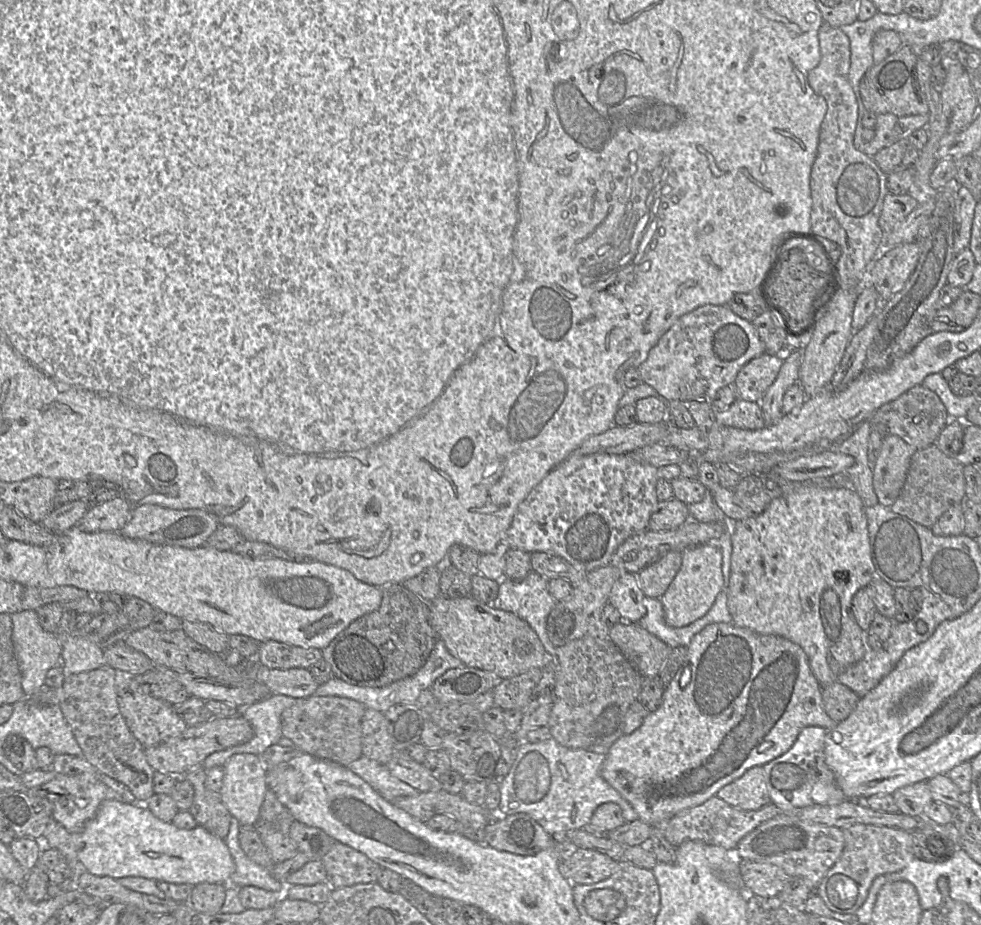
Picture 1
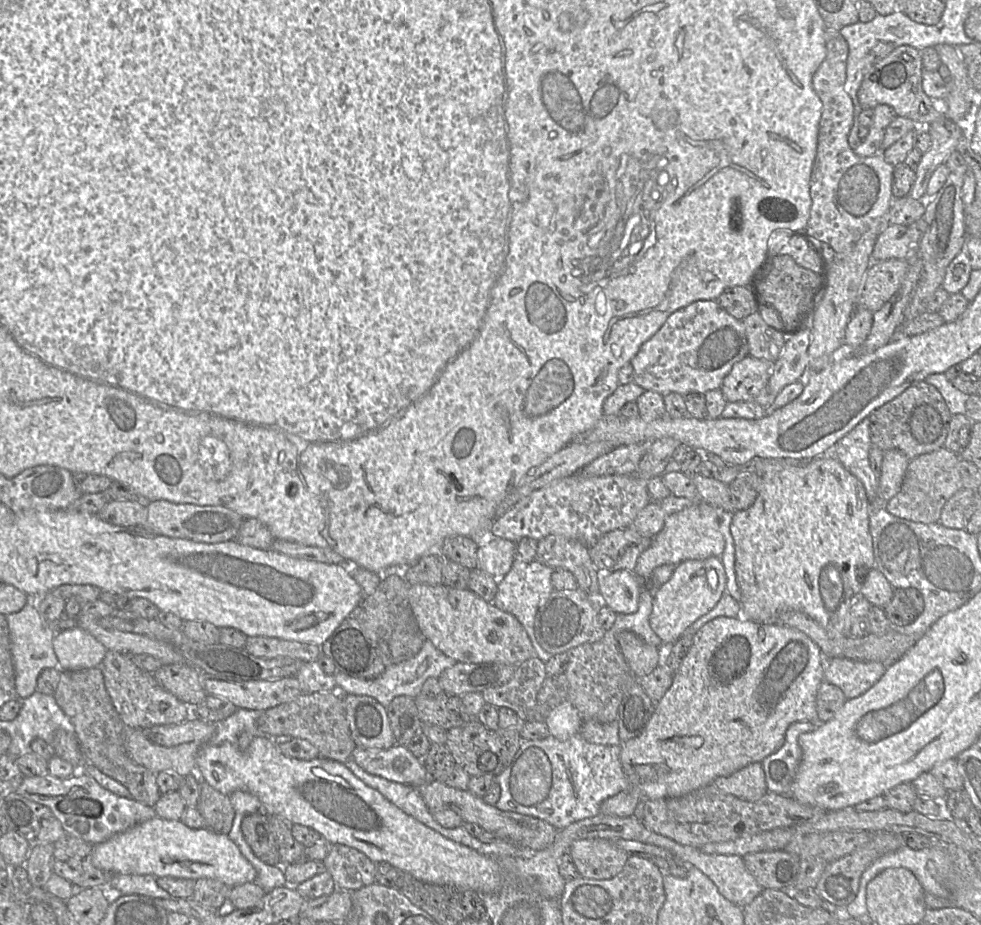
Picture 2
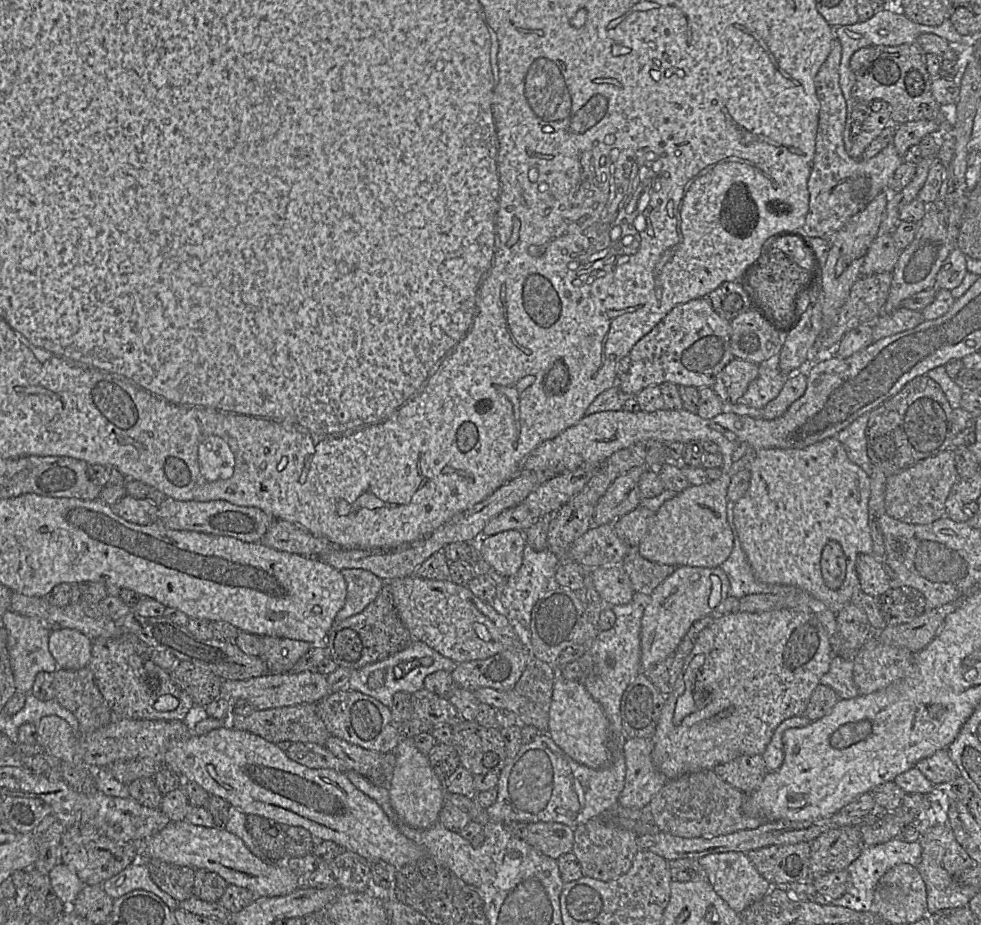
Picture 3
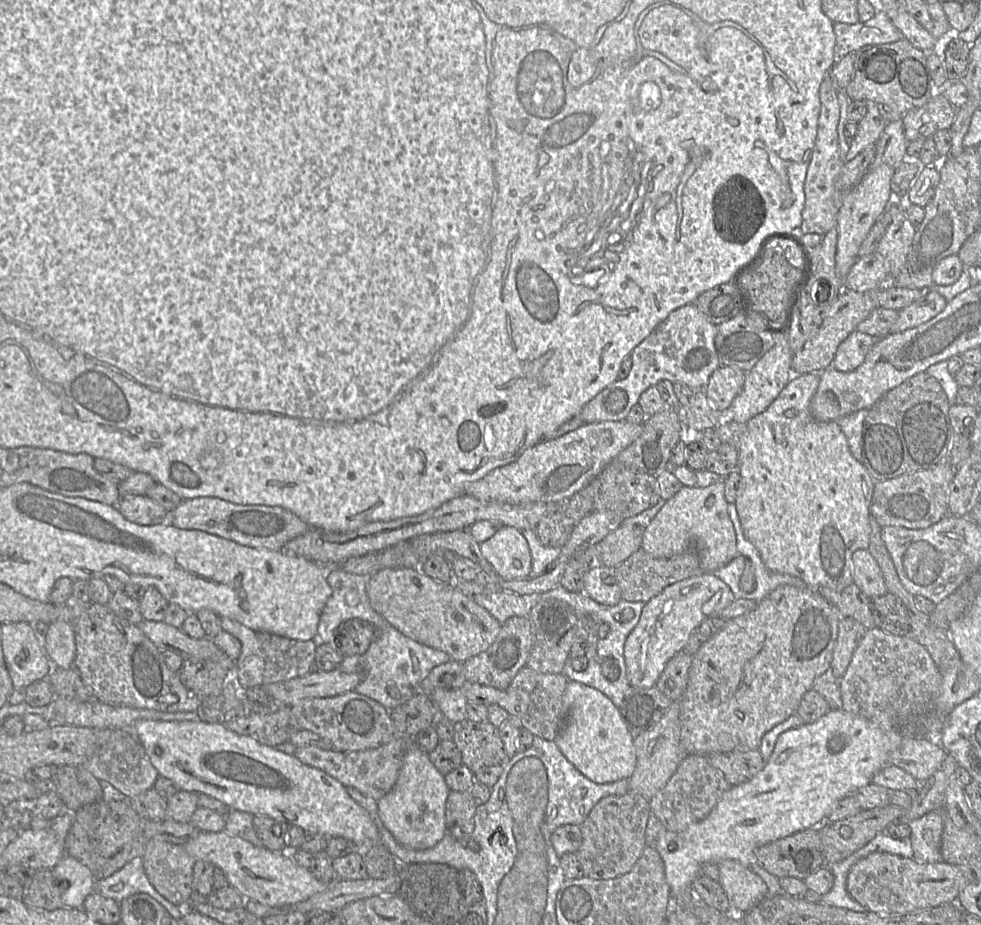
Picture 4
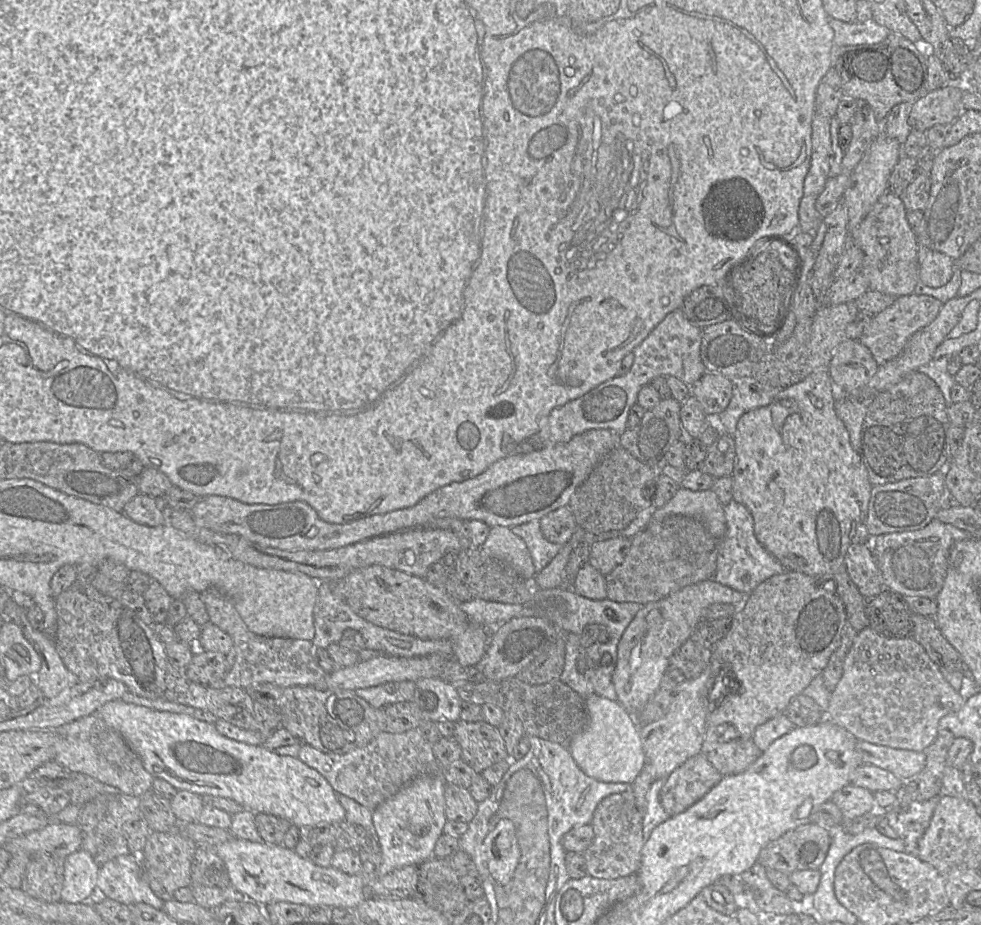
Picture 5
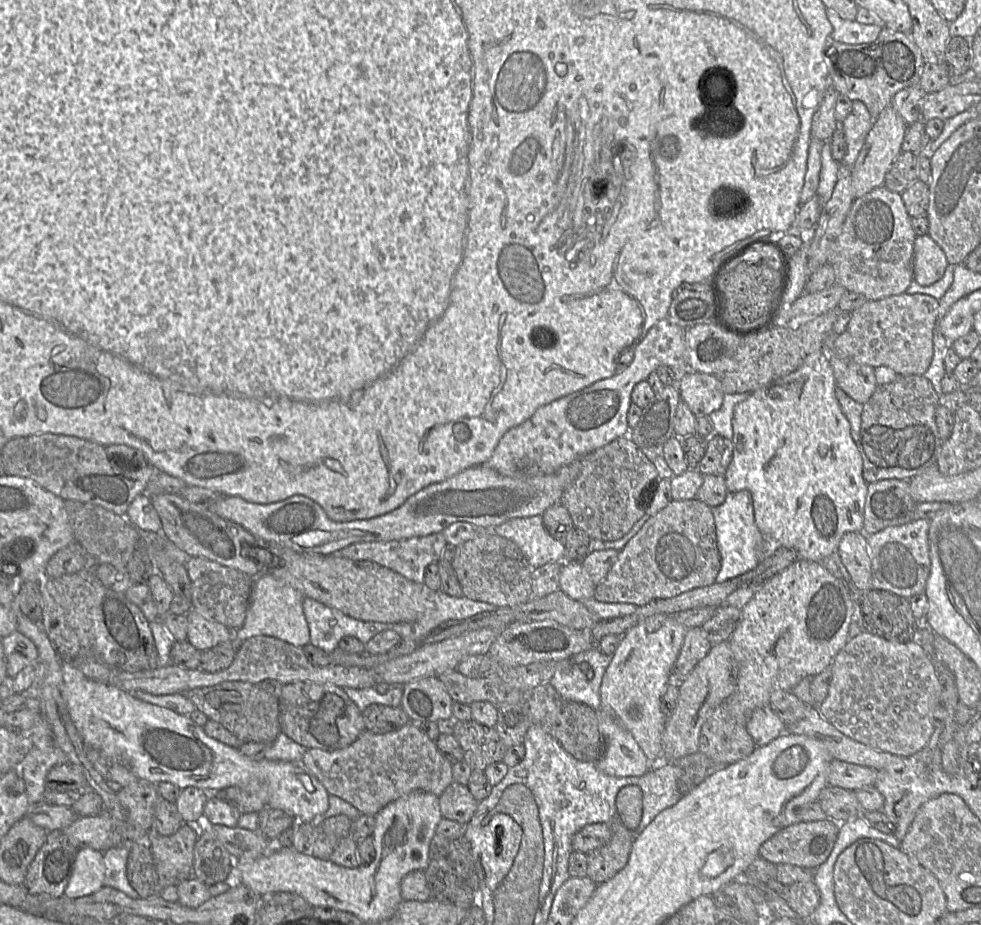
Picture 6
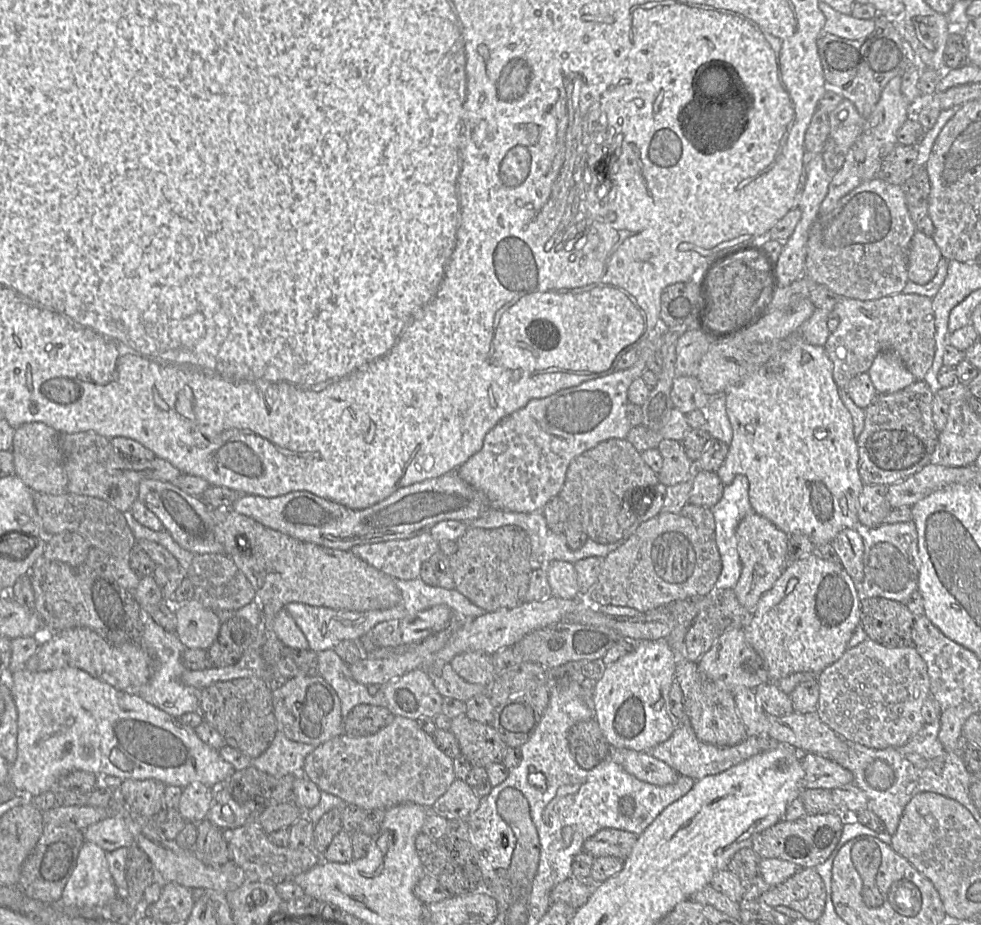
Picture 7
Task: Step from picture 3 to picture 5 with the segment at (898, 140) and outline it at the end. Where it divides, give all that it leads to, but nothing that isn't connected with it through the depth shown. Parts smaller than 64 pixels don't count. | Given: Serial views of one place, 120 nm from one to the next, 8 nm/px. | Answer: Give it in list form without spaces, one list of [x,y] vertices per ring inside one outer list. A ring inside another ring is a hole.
[[[949,85],[929,91],[911,105],[908,116],[911,128],[926,132],[935,125],[951,125],[963,111],[963,93]]]

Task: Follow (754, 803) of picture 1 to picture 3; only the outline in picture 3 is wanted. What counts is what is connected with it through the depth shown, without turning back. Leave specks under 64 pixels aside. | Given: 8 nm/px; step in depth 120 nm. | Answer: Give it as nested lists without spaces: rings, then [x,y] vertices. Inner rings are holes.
[[[762,755],[739,756],[712,770],[722,780],[746,794],[756,790],[768,772]]]

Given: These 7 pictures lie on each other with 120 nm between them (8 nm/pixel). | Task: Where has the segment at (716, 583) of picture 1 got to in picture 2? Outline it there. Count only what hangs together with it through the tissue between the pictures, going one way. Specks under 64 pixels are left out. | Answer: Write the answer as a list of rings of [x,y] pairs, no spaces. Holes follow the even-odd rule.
[[[719,557],[686,560],[676,565],[671,578],[653,591],[653,607],[649,617],[651,629],[661,639],[664,651],[698,618],[709,612],[726,589],[726,574]]]

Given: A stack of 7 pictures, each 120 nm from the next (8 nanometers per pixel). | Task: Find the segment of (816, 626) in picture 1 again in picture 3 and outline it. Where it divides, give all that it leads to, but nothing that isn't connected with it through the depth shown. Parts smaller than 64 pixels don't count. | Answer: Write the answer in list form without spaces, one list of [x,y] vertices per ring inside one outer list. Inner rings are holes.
[[[836,437],[802,449],[761,450],[747,469],[751,474],[750,486],[734,503],[733,522],[755,578],[767,584],[798,587],[837,613],[860,590],[855,570],[857,555],[872,554],[868,526],[869,475],[849,460]]]

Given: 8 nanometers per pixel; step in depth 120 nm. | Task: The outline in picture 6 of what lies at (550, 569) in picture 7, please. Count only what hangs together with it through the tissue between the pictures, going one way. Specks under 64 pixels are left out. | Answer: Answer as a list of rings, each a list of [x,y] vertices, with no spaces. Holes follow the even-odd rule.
[[[563,561],[559,584],[559,589],[574,600],[593,598],[596,588],[581,562],[577,561]]]

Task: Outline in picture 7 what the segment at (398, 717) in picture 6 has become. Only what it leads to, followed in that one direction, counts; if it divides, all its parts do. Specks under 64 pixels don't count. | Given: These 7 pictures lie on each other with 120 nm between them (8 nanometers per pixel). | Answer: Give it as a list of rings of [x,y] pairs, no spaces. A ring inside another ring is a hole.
[[[359,704],[345,718],[343,735],[351,737],[373,735],[387,726],[394,716],[385,706]]]

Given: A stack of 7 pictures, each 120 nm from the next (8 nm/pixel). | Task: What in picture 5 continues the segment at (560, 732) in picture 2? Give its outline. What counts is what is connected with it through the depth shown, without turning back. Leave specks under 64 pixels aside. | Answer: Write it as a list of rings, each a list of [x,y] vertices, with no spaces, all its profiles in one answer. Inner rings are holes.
[[[592,694],[585,698],[585,702],[588,715],[587,724],[568,745],[573,759],[585,774],[596,780],[632,784],[646,764],[646,756],[640,738],[640,727],[635,725],[632,717],[618,701]]]

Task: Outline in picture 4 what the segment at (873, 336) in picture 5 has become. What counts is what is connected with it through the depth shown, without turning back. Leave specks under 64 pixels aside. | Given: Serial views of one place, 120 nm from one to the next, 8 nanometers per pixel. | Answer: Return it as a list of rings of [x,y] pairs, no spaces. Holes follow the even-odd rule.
[[[927,290],[923,296],[909,306],[899,310],[899,316],[890,329],[890,333],[899,333],[915,328],[944,310],[946,299],[934,290]]]

